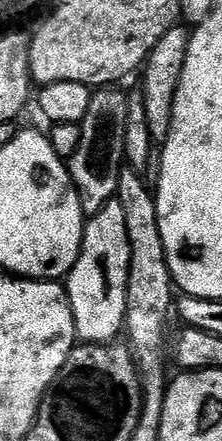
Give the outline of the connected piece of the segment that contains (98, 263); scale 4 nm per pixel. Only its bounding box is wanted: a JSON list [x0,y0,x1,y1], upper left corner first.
[64,198,130,344]

